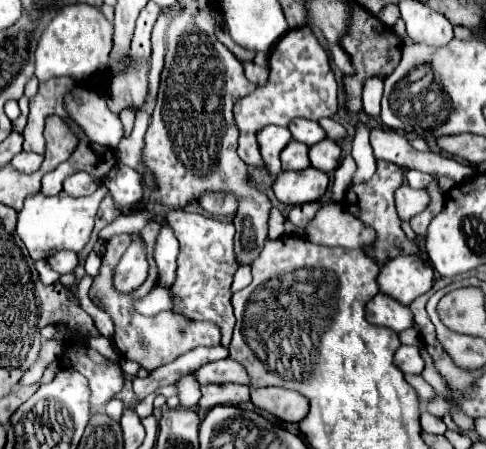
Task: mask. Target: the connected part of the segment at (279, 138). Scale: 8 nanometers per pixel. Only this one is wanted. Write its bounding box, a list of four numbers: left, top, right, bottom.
[256,126,292,176]

